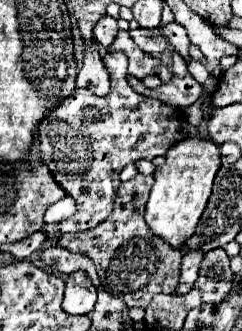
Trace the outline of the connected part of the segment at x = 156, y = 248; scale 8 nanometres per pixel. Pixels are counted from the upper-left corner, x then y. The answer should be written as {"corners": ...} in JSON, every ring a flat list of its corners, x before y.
{"corners":[[137,174,129,182,123,182,117,190,115,208,111,216,105,222,101,222,101,226,85,232,61,234,59,238,59,246,89,256,97,266,103,290,121,298,129,308,133,306,147,308,153,296,161,292,175,294,177,282,181,278,183,254,171,248,161,238,157,238,143,220,145,202,149,198,149,190,153,182,155,182,153,176,143,176,143,174]]}

